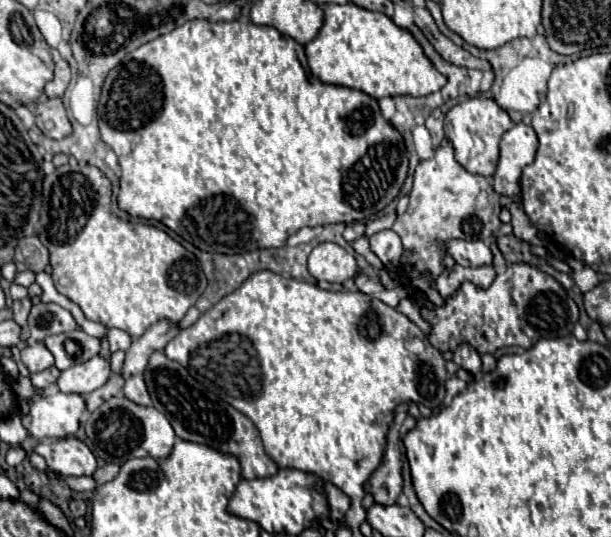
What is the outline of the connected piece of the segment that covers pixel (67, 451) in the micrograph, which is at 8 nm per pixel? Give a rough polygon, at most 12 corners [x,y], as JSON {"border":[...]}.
{"border":[[69,436],[35,448],[61,476],[91,476],[97,468],[85,442]]}

